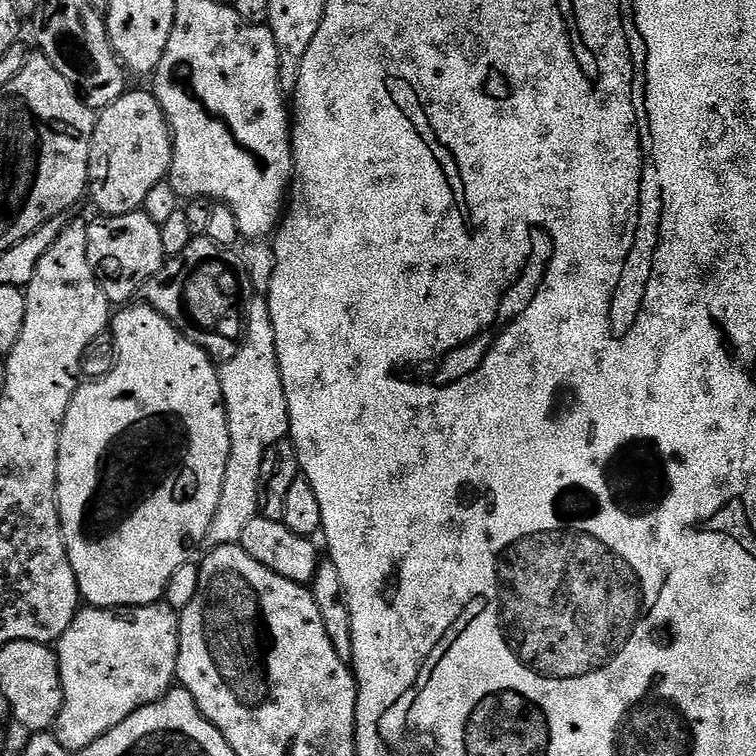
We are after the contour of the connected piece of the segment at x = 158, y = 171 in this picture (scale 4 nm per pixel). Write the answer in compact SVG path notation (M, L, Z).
M151 91L128 92L117 95L116 99L99 113L96 128L89 146L88 184L86 196L92 199L101 217L125 216L143 209L144 200L154 186L165 183L172 170L172 134Z

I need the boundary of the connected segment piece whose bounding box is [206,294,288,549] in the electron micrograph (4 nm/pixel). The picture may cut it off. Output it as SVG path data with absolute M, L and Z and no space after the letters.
M264 294L249 295L248 337L239 345L239 352L231 361L219 369L220 395L224 397L224 410L228 414L230 430L230 458L226 462L226 478L222 482L222 498L218 498L218 510L210 522L206 537L209 549L221 548L227 544L239 544L242 530L259 513L258 478L262 474L264 455L270 446L281 443L288 436L288 407L286 394L280 377L280 367L276 361L276 343L272 333L272 323L268 313L268 298Z

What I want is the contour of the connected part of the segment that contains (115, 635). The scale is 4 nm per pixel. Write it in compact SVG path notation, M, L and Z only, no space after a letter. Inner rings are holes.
M166 602L147 604L141 608L129 608L123 620L123 615L112 610L89 607L84 616L84 640L64 638L59 641L58 655L60 657L60 675L80 676L91 668L104 668L111 660L116 660L120 668L113 670L109 676L100 676L93 686L88 680L76 680L72 688L80 696L88 696L93 692L104 703L100 716L92 712L88 721L79 728L84 716L76 712L72 720L61 719L55 725L54 735L65 753L75 754L88 744L92 744L103 734L109 732L125 716L134 714L142 706L154 703L165 692L173 687L176 674L176 659L180 645L180 617L178 612Z

